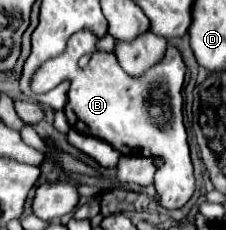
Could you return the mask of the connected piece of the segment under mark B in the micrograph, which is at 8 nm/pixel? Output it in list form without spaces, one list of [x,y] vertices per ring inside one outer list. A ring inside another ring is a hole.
[[[79,30],[69,38],[67,50],[63,56],[45,62],[49,68],[39,68],[35,76],[47,74],[63,74],[63,78],[71,80],[67,108],[75,114],[73,128],[85,130],[87,134],[109,142],[115,150],[123,154],[123,146],[131,148],[133,156],[155,156],[163,158],[167,172],[165,172],[165,188],[161,194],[165,208],[181,208],[189,202],[195,192],[195,174],[189,156],[189,142],[187,130],[183,124],[183,78],[185,78],[185,64],[181,52],[175,46],[167,46],[165,56],[151,66],[141,76],[129,76],[117,62],[113,52],[99,52],[97,50],[99,38],[91,30]],[[87,56],[87,64],[81,66],[81,58]],[[155,92],[165,94],[165,108],[163,118],[153,118],[149,112],[147,98]]]

